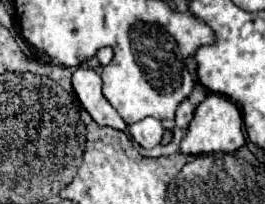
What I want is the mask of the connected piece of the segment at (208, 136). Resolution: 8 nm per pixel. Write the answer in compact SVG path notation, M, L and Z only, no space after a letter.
M209 94L197 108L195 118L191 120L185 138L181 140L183 154L209 154L209 152L233 152L245 144L243 134L243 116L239 106L221 94Z

